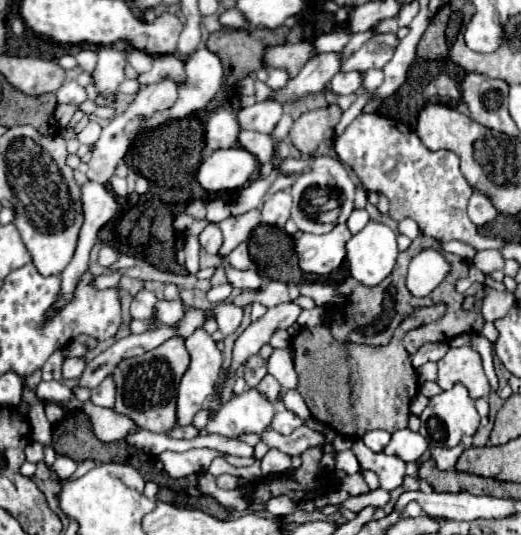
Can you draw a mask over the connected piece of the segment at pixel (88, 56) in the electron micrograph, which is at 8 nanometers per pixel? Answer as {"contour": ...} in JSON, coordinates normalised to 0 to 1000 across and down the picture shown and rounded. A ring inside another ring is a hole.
{"contour":[[[157,93],[157,97],[146,101],[146,112],[150,112],[154,127],[173,138],[173,135],[180,131],[180,120],[184,120],[184,97],[177,97],[177,93]]]}

